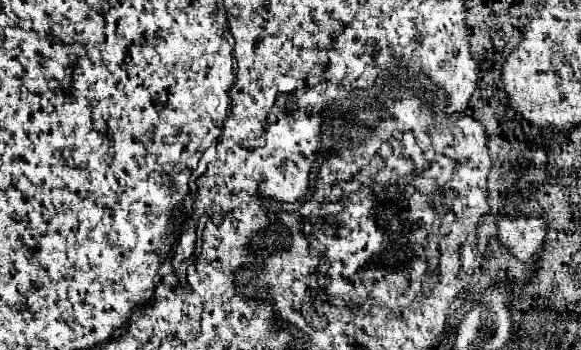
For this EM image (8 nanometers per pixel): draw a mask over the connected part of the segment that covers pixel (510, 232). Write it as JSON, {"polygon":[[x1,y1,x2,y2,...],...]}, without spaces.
{"polygon":[[502,217,498,219,497,226,500,242,512,251,512,255,516,250,516,259,528,261,534,253,538,253,544,247,548,227,542,217]]}

